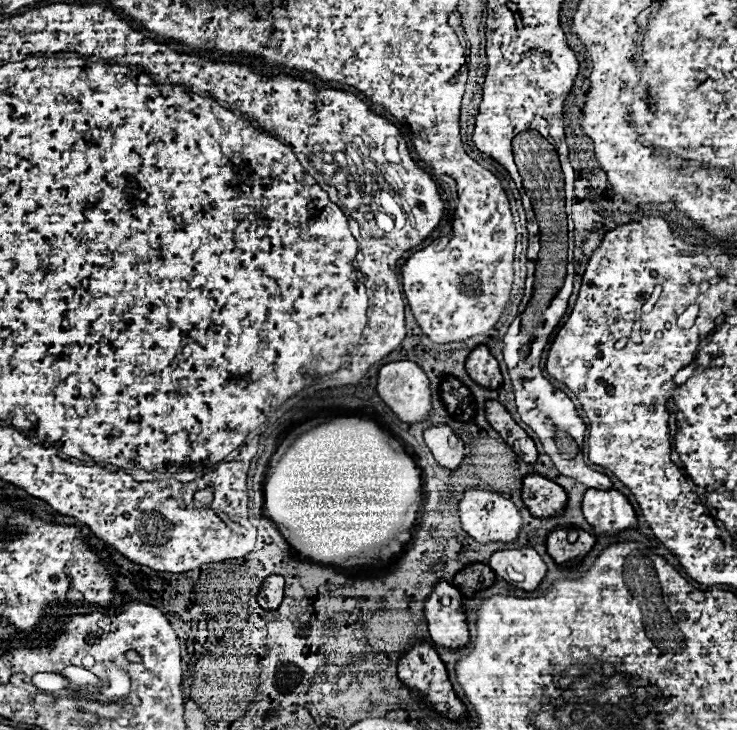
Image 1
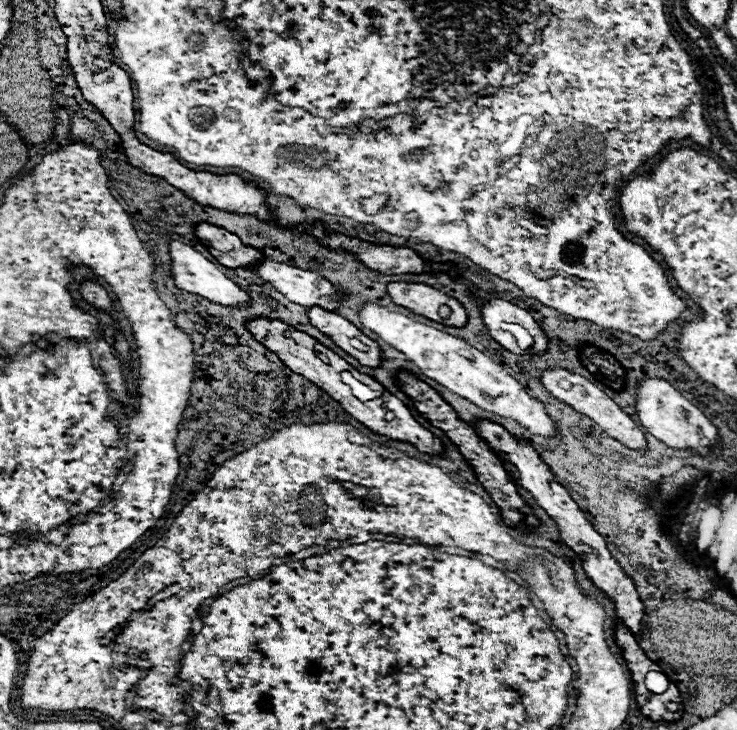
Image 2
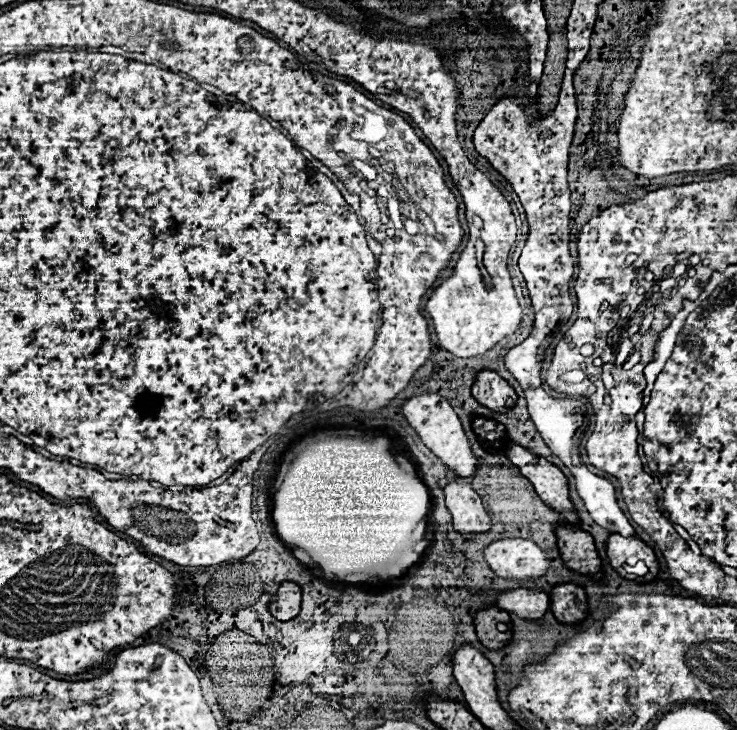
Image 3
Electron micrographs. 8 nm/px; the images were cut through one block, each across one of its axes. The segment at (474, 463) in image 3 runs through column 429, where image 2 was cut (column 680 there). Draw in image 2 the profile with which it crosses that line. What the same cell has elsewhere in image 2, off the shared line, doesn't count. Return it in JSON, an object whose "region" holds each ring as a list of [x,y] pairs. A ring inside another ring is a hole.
{"region":[[[662,378],[638,380],[636,412],[642,426],[652,436],[666,442],[672,448],[690,448],[690,450],[698,450],[700,454],[708,454],[708,448],[714,446],[718,440],[716,426],[702,414],[702,410],[696,408],[690,400],[686,400],[670,382]]]}

